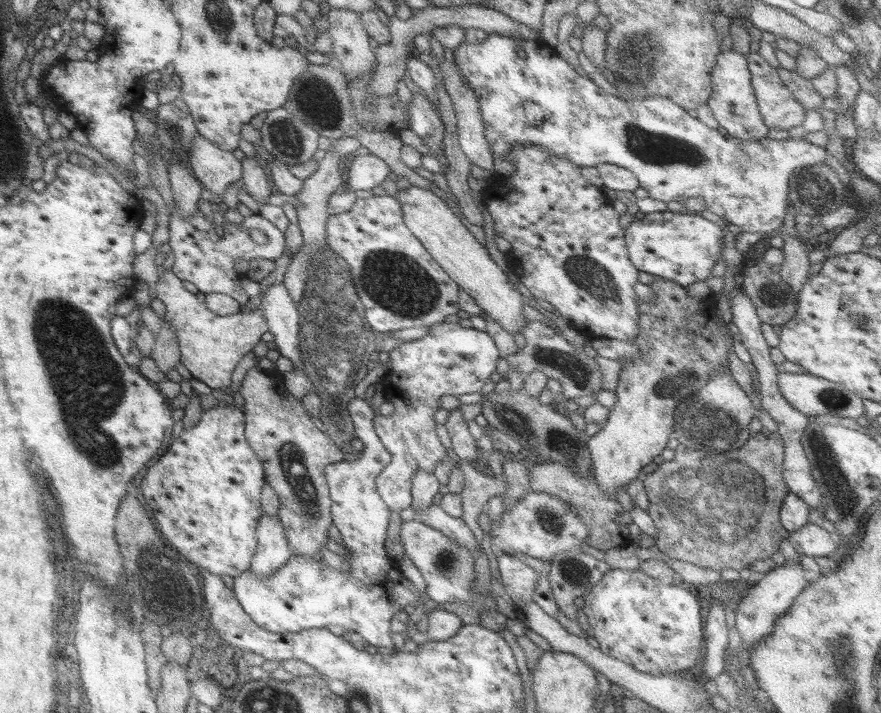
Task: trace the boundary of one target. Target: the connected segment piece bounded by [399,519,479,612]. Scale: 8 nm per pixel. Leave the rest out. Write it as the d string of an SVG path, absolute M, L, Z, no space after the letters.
M419 520L402 521L399 527L400 544L405 556L413 563L420 572L425 584L425 598L444 606L445 602L460 601L468 604L472 610L477 612L478 603L474 603L469 596L468 590L472 587L473 555L465 550L465 546L459 546L452 540L445 538L439 530L427 526Z

